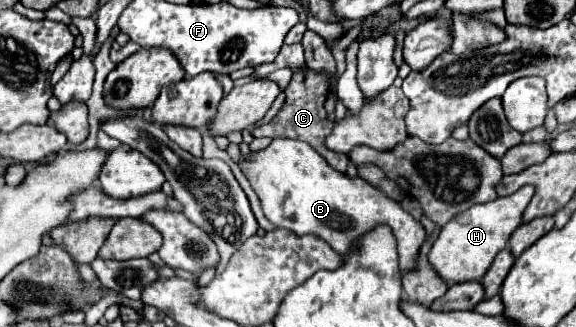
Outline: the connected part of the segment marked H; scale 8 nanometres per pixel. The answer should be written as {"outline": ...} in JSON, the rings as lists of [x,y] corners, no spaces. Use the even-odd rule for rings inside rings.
{"outline":[[[524,185],[508,197],[498,197],[490,203],[474,205],[462,215],[456,215],[450,223],[446,223],[428,253],[428,259],[434,265],[436,273],[450,283],[482,279],[492,265],[496,253],[500,253],[508,245],[510,235],[522,225],[522,213],[530,203],[532,195],[534,187]]]}

